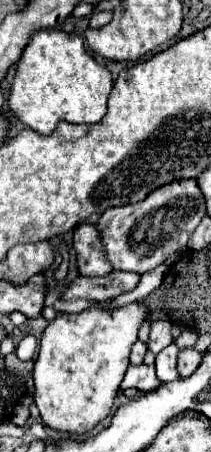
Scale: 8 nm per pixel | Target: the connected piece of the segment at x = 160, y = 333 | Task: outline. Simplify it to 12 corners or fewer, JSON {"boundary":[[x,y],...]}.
{"boundary":[[152,321],[148,349],[160,353],[172,343],[172,321]]}

